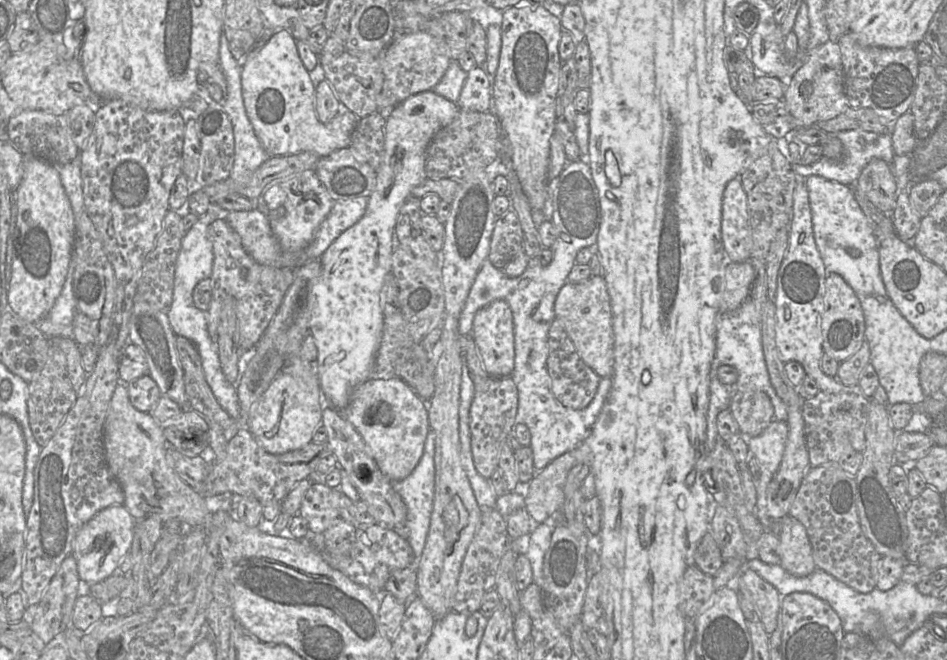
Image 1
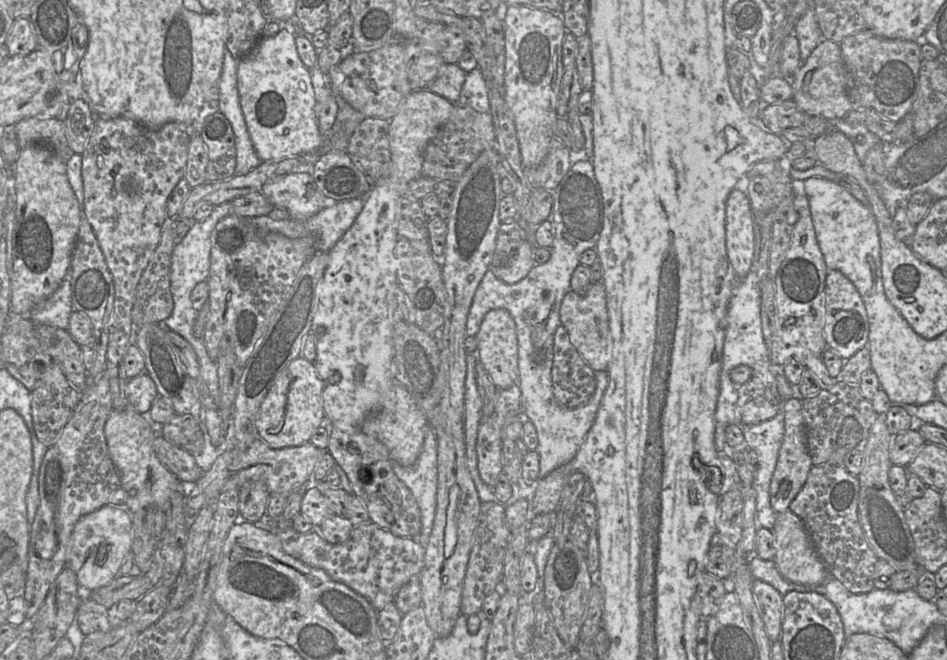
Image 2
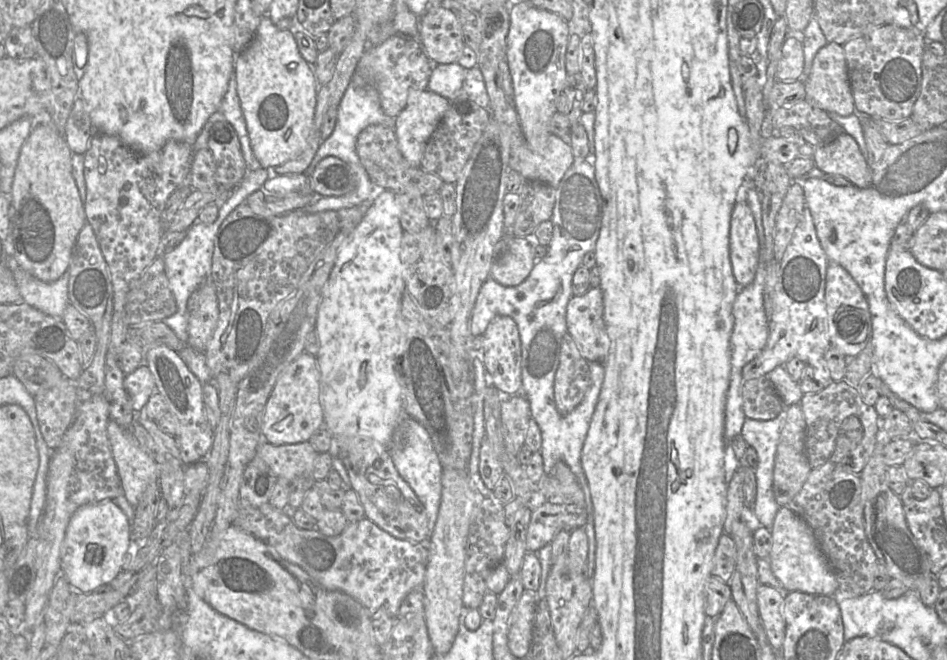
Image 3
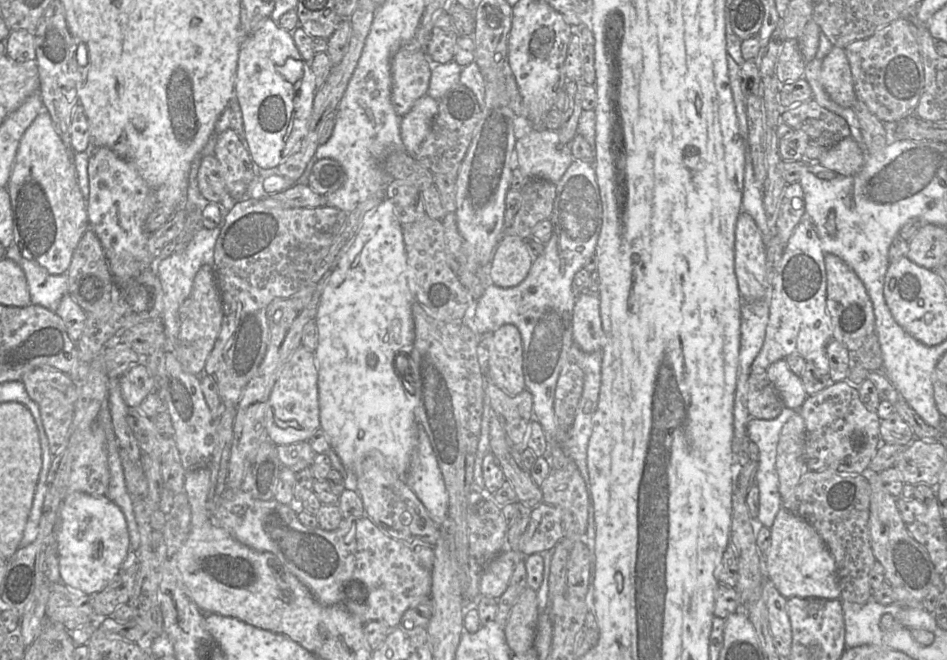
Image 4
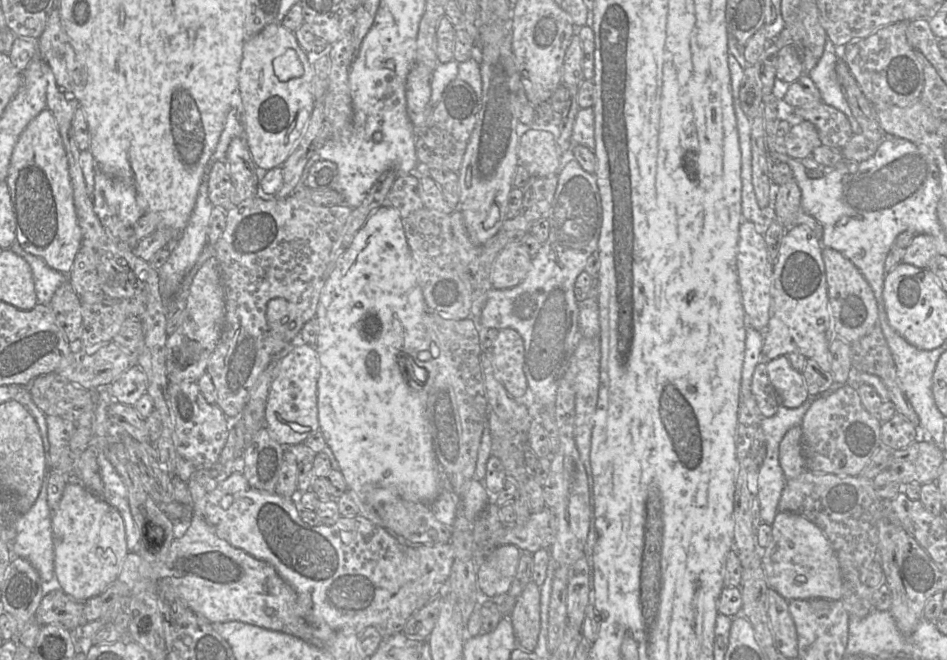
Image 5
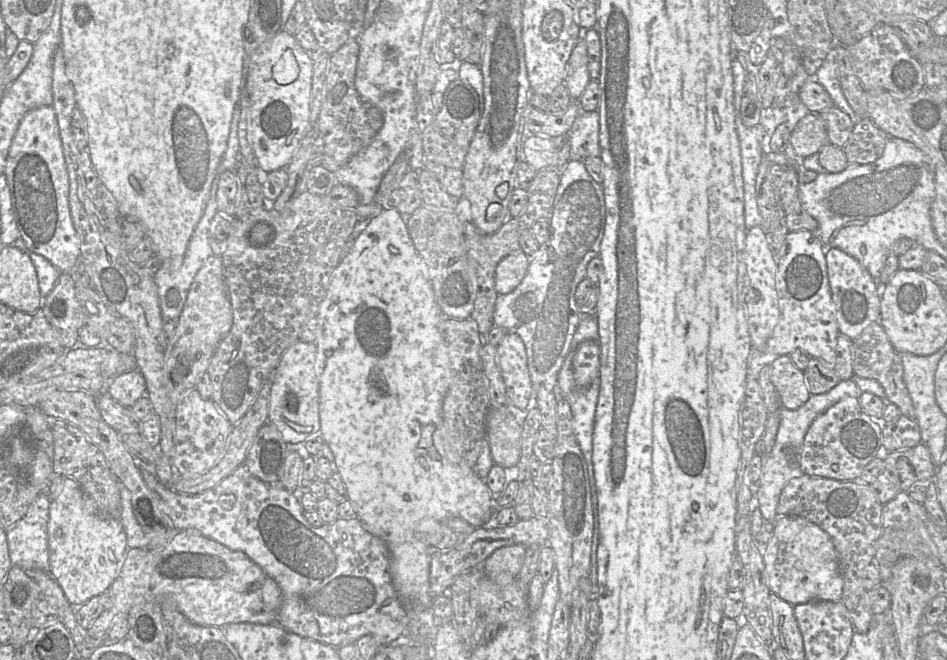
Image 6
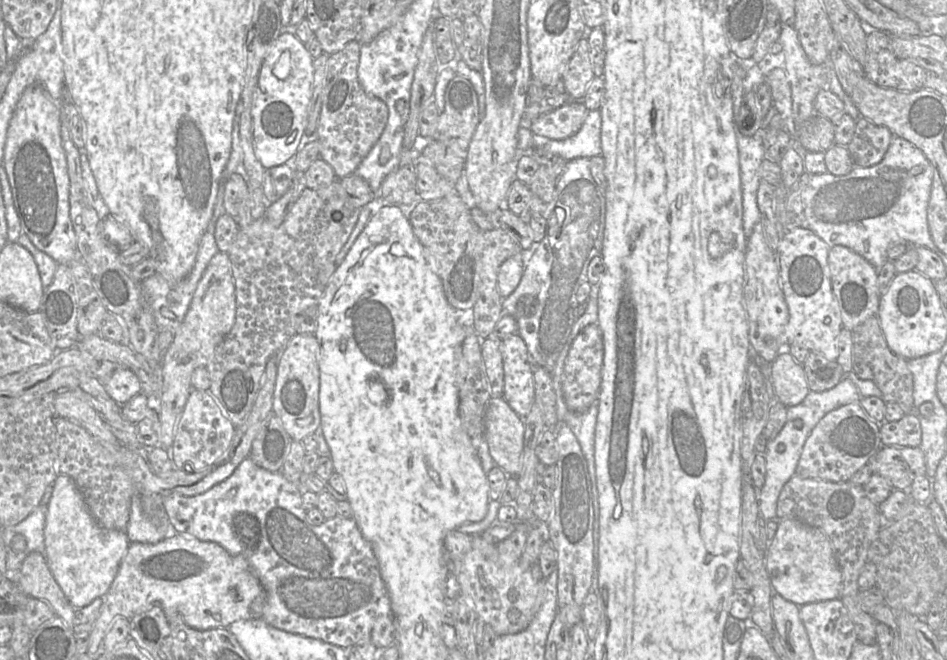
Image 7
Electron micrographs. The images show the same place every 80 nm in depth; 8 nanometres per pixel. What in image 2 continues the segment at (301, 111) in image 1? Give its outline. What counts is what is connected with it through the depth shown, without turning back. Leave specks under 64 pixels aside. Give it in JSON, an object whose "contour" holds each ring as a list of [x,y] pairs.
{"contour":[[[285,23],[275,36],[260,38],[238,60],[237,86],[240,105],[251,141],[263,162],[321,153],[328,144],[327,135],[320,131],[316,118],[316,94],[311,74],[299,57],[295,43],[296,34],[291,29],[294,29],[294,23]]]}

